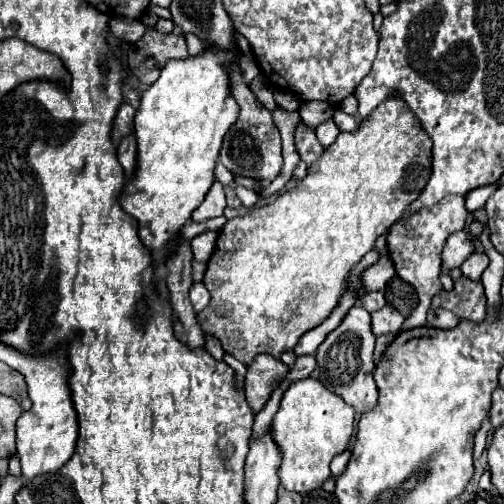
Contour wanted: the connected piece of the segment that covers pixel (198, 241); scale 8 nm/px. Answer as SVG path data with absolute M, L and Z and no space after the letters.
M205 231L193 238L190 242L194 259L197 262L207 262L211 258L215 250L215 240L218 238L218 233L214 231Z

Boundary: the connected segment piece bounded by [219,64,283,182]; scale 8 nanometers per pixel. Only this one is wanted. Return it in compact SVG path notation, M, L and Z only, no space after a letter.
M229 64L227 72L231 74L231 94L235 96L235 102L239 104L239 116L237 116L235 124L227 130L227 136L223 138L219 160L233 174L247 176L247 178L259 178L263 182L271 182L283 168L279 130L273 124L271 112L263 104L259 104L259 100L249 90L249 86L243 84L243 76L239 76L239 64Z

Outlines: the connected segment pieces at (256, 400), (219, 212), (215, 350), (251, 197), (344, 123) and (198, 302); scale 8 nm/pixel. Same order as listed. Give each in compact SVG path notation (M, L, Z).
M259 354L255 362L247 368L245 376L245 398L251 410L257 414L265 402L269 400L271 392L279 386L279 382L287 374L287 366L269 354Z
M215 180L213 186L211 186L211 190L207 192L205 200L193 212L193 220L201 222L201 220L207 220L207 218L223 216L223 210L225 210L225 190L223 190L221 182Z
M207 336L207 344L205 344L205 350L215 358L215 360L223 360L223 356L225 356L225 352L223 352L223 348L221 348L221 344L219 344L219 340L215 340L213 336Z
M237 186L235 190L237 190L237 196L241 198L243 206L247 206L247 208L253 208L253 206L259 202L259 196L257 196L253 190L249 190L249 188L243 188L243 186Z
M337 110L335 116L333 116L333 120L335 120L335 124L339 126L341 132L355 132L359 128L359 122L355 120L355 116L345 114L343 110Z
M197 282L191 286L189 300L191 300L195 312L201 312L209 304L209 290L203 286L203 282Z

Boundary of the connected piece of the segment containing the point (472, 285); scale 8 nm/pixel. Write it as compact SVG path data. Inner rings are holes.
M461 276L459 280L455 280L455 288L451 292L441 290L433 298L431 308L445 308L445 310L455 312L463 320L481 322L487 314L487 300L483 294L483 284Z

